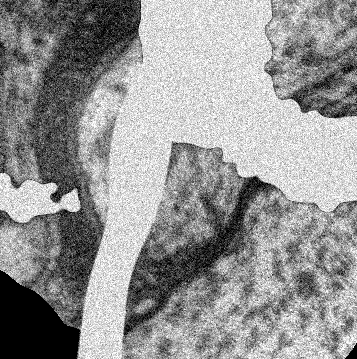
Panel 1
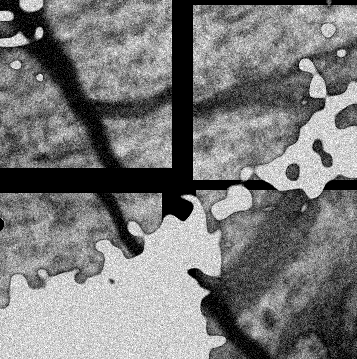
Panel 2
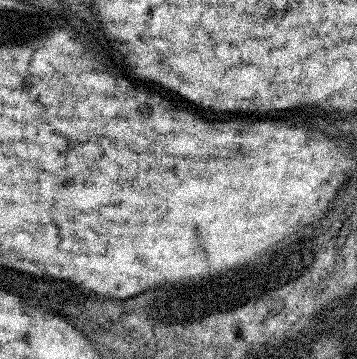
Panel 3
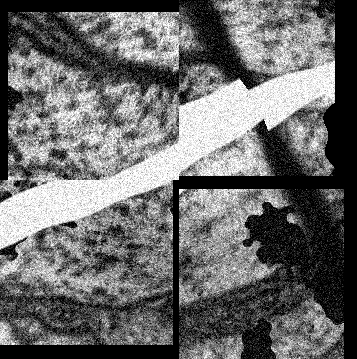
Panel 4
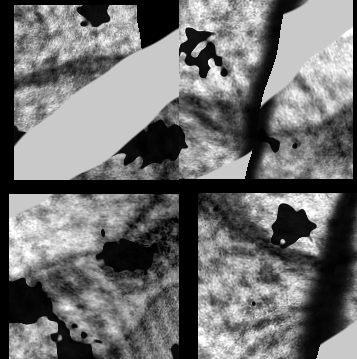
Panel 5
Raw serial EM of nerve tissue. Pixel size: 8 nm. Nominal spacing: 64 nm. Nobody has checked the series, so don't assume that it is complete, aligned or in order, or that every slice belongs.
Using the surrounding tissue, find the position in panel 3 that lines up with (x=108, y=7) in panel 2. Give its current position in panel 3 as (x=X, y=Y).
(x=217, y=11)

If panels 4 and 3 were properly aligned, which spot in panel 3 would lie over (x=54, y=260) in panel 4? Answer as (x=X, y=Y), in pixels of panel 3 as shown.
(x=64, y=237)

